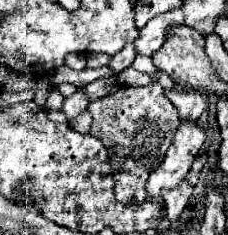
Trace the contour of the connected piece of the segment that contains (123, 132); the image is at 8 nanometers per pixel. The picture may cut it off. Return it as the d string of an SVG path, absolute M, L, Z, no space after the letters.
M159 83L145 87L119 85L115 93L91 101L87 111L93 117L89 133L93 137L99 137L109 153L111 175L115 181L115 199L125 205L143 203L147 197L145 181L155 165L163 161L169 141L179 127L179 113L175 105L165 97Z

